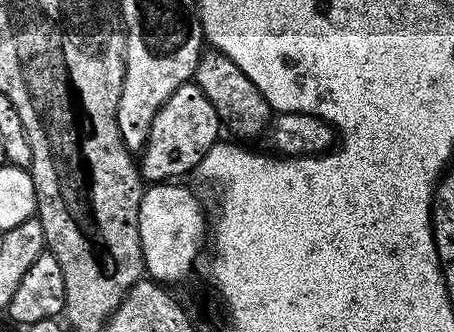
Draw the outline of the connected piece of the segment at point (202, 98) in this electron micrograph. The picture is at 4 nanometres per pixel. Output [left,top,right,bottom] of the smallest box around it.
[138,81,222,184]

